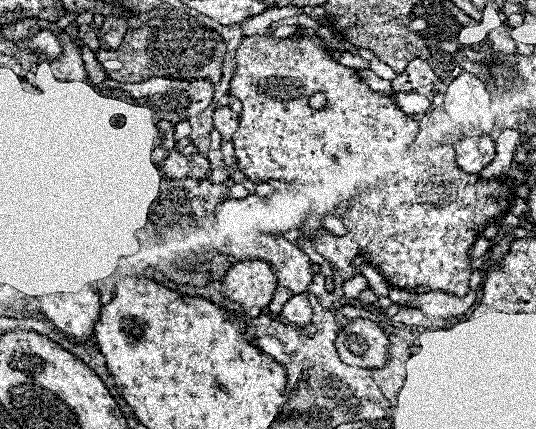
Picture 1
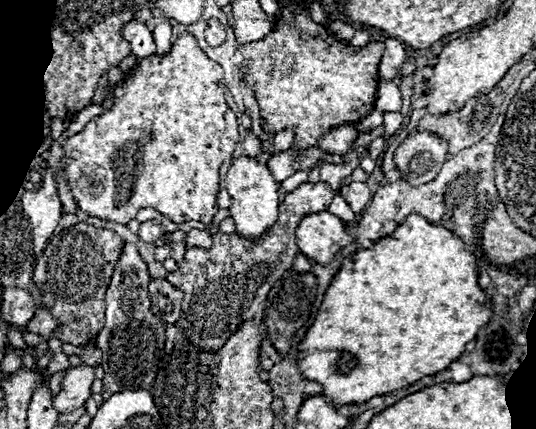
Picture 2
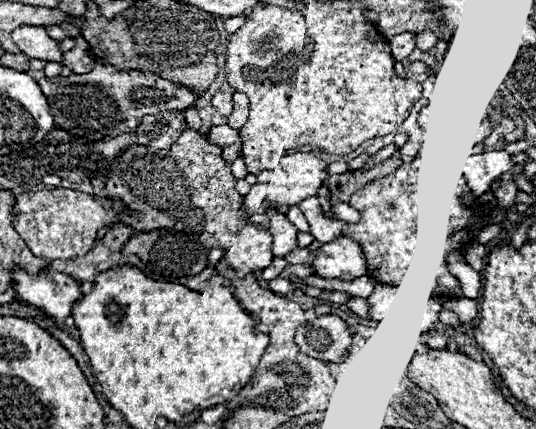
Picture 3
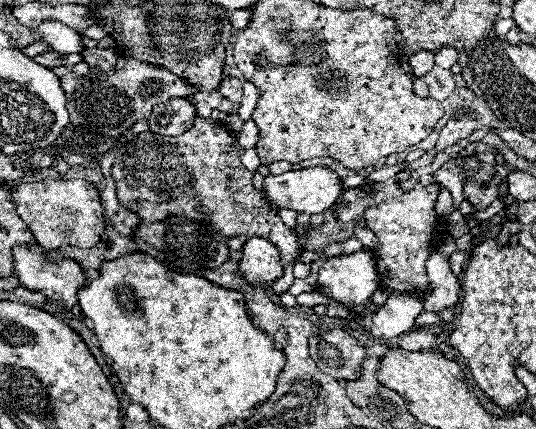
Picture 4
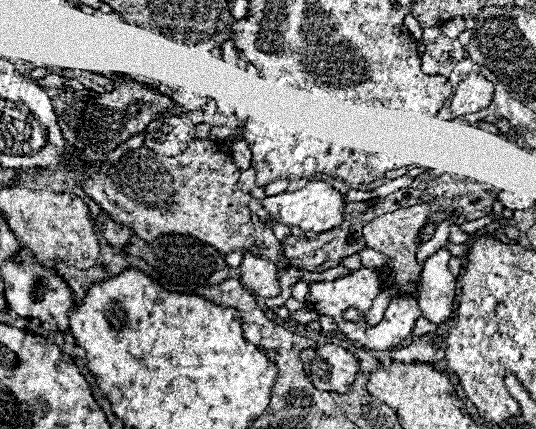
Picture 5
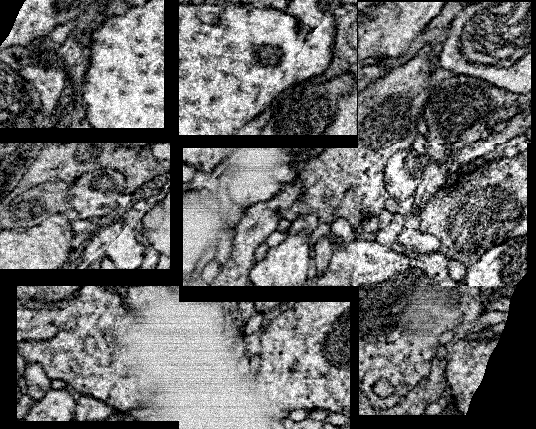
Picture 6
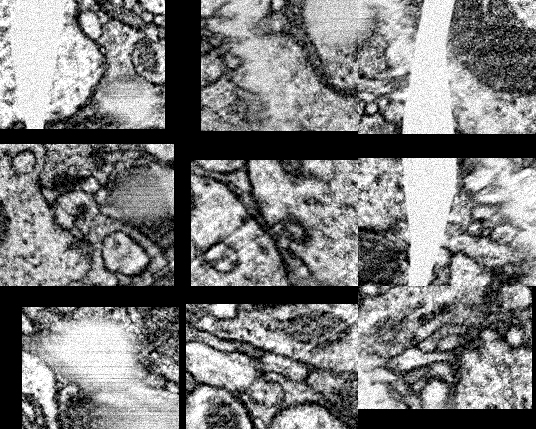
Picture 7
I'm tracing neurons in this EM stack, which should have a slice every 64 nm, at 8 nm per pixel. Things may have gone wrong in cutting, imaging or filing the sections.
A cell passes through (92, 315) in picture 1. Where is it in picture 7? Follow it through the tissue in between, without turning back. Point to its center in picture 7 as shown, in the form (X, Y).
(215, 420)

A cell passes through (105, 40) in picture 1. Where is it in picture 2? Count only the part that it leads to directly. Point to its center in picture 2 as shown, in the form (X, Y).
(45, 323)

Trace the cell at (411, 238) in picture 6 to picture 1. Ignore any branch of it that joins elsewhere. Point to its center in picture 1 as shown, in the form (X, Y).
(226, 120)

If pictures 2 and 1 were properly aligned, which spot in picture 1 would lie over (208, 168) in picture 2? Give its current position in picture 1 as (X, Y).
(291, 166)

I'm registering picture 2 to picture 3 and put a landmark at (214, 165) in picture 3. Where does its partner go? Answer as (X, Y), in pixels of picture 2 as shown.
(203, 252)

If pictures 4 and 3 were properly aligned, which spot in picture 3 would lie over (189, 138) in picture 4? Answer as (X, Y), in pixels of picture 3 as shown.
(181, 148)

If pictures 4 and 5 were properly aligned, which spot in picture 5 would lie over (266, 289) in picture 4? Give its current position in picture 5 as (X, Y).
(261, 307)

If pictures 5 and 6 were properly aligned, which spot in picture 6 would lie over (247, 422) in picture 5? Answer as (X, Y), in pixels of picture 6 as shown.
(84, 99)

